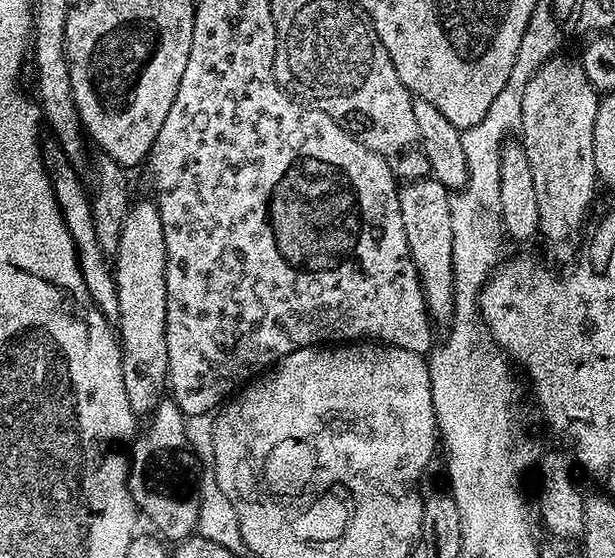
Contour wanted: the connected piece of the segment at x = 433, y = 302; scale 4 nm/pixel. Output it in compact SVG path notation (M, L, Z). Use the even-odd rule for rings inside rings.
M434 177L405 182L397 189L402 228L406 228L408 257L420 277L424 303L433 323L451 323L454 312L454 240L450 232L453 195Z

